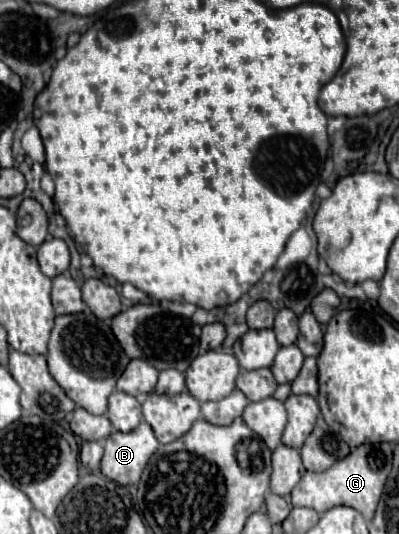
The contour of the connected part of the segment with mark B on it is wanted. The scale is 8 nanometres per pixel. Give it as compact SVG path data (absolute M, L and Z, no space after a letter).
M140 422L136 430L126 434L112 432L104 440L102 474L122 486L138 484L142 470L156 448L158 440L152 428L148 428L148 422Z

